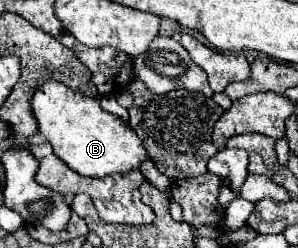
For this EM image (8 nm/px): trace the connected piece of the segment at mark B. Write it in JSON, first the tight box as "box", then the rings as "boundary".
{"box":[30,82,148,178],"boundary":[[[44,82],[30,100],[38,132],[50,142],[54,154],[74,172],[90,178],[102,178],[116,172],[138,168],[148,158],[140,138],[116,114],[100,108],[98,98],[74,92],[62,82]]]}

